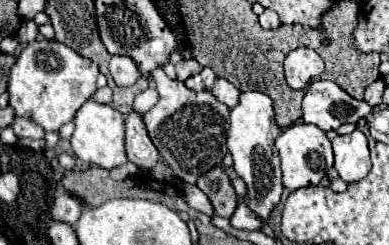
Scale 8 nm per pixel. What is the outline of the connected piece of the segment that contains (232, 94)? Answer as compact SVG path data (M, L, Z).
M217 78L215 86L211 88L211 94L213 94L219 102L223 102L227 108L235 108L235 106L239 104L239 94L241 94L241 92L239 92L229 80Z

